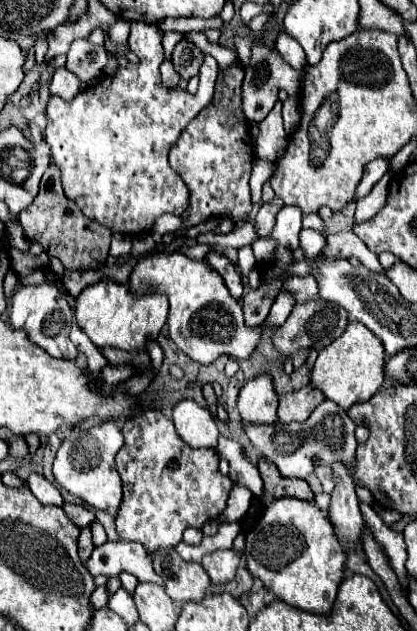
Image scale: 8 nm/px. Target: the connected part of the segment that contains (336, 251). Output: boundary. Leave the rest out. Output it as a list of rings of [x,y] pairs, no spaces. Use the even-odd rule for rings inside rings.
[[[342,231],[342,233],[336,233],[336,235],[328,235],[326,237],[328,243],[326,243],[326,253],[330,253],[330,257],[358,257],[360,263],[370,269],[372,273],[378,273],[378,275],[384,275],[386,269],[380,265],[378,261],[378,255],[372,253],[366,243],[362,243],[352,231]]]

